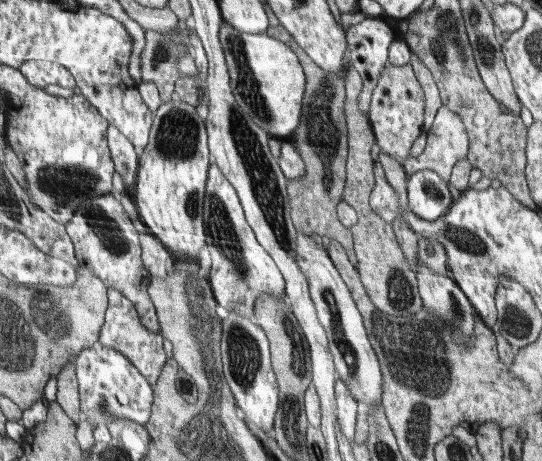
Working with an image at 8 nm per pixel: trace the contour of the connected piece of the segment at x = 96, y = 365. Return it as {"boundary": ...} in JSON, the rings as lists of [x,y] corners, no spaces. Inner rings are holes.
{"boundary":[[[98,340],[76,356],[75,372],[80,411],[93,426],[107,424],[112,418],[126,418],[143,425],[150,420],[154,402],[153,385],[122,351],[105,346]]]}

